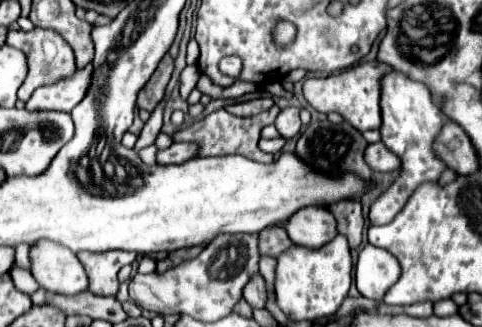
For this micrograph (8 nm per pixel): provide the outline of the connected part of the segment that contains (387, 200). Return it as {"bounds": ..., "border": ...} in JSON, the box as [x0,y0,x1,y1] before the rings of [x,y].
{"bounds":[369,72,445,224],"border":[[[389,72],[381,80],[381,104],[379,106],[381,106],[381,118],[383,118],[383,124],[379,128],[381,140],[391,152],[395,152],[403,160],[403,172],[395,180],[395,184],[373,202],[371,212],[369,212],[371,224],[391,222],[393,216],[399,214],[399,210],[403,208],[403,204],[407,202],[407,198],[413,194],[413,190],[419,184],[439,180],[441,172],[445,170],[445,166],[433,154],[433,148],[431,148],[435,136],[439,134],[439,128],[443,126],[443,116],[441,116],[439,106],[433,104],[431,92],[427,90],[425,84],[411,80],[403,76],[401,72]]]}

